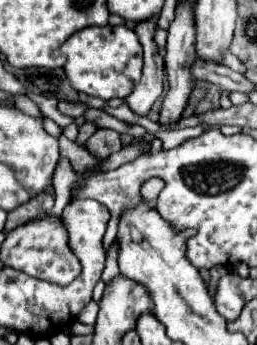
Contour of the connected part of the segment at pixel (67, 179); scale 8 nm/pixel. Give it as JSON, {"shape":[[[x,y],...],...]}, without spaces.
{"shape":[[[59,158],[57,170],[55,170],[55,176],[53,176],[55,206],[47,214],[61,214],[63,212],[63,208],[69,204],[69,194],[71,194],[73,180],[77,180],[77,172],[71,168],[71,164],[69,164],[67,158]]]}

